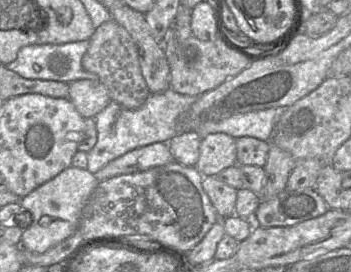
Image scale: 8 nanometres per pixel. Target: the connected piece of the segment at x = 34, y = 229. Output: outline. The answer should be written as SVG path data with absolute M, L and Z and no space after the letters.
M70 166L21 198L20 205L31 213L33 219L30 226L23 231L20 245L22 249L44 253L76 232L79 228L82 211L98 183L95 175L87 168Z

